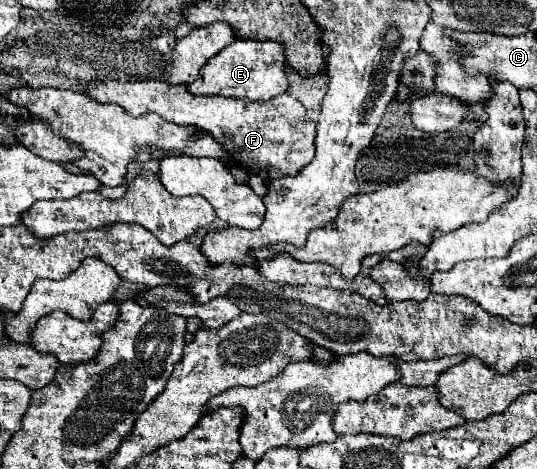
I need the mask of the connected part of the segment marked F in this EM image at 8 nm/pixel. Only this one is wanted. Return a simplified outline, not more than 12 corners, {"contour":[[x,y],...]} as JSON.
{"contour":[[161,80],[89,84],[131,116],[213,134],[271,182],[315,156],[315,122],[289,94],[193,96]]}

